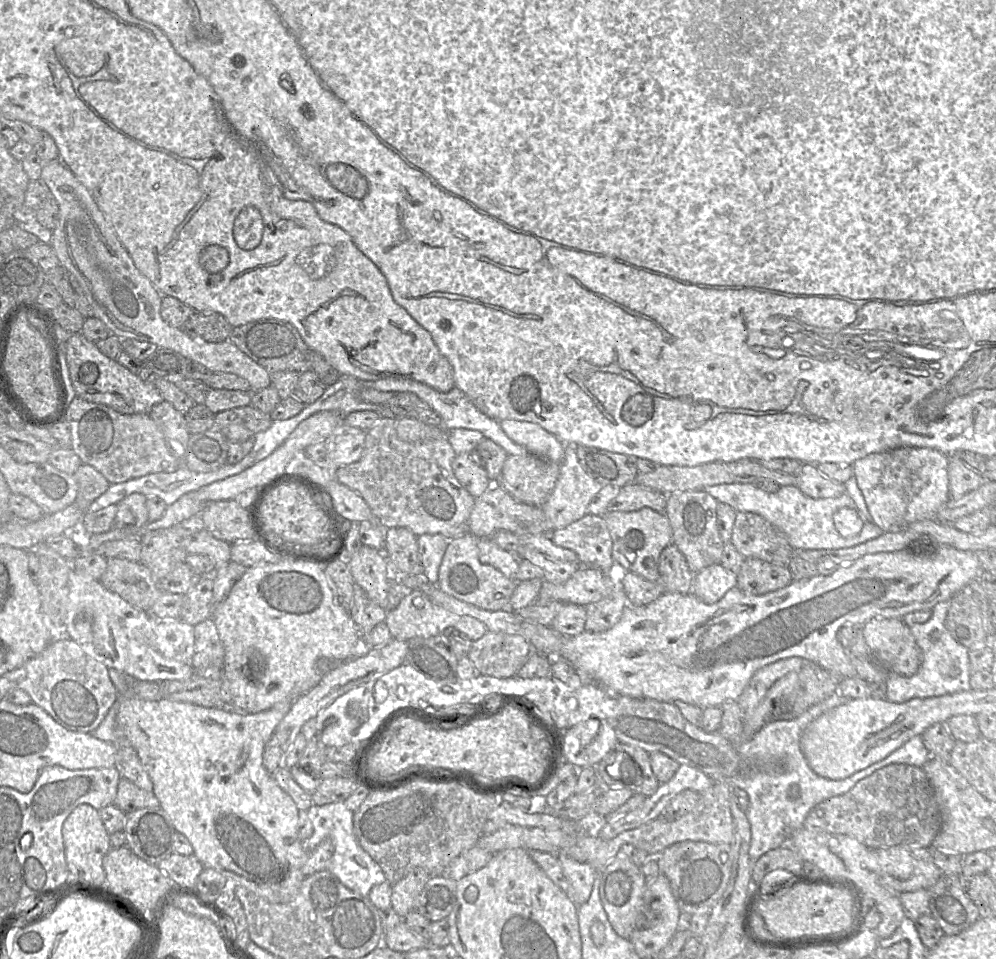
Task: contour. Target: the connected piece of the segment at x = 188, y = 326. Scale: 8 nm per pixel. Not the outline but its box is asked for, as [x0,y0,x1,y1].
[182,311,233,343]

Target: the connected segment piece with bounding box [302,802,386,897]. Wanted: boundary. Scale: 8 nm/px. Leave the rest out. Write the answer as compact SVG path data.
M335 802L322 806L312 805L307 814L314 830L309 838L302 841L304 850L310 853L324 838L331 838L334 844L334 852L328 870L344 886L363 897L368 897L373 886L386 881L381 867L359 844L354 833L354 812L347 808L345 802Z

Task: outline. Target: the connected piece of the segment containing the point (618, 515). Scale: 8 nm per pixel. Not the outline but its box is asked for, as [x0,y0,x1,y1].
[604,508,673,582]

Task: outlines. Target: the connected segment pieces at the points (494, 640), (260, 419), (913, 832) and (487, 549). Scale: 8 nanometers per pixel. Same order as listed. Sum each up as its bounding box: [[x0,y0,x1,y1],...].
[[467,631,533,678],[215,405,272,433],[803,764,941,849],[478,538,523,579]]

